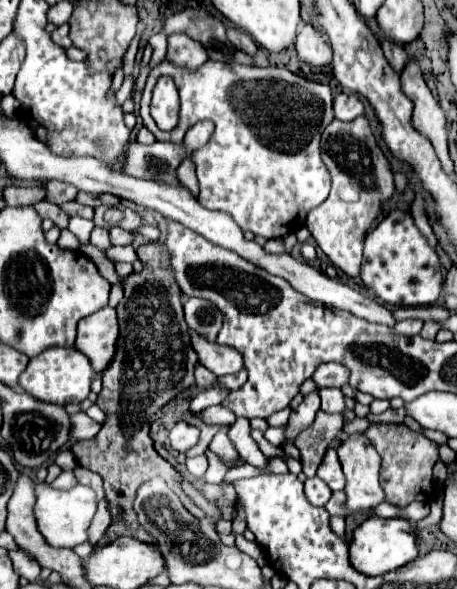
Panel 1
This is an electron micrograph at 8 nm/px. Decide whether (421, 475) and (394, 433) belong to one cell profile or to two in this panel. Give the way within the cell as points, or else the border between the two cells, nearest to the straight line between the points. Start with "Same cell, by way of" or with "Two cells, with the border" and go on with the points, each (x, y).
Same cell, by way of (406, 458)

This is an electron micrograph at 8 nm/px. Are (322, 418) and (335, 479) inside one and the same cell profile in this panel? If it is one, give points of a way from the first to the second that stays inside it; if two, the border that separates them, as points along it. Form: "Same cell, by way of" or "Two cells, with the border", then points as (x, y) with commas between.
Two cells, with the border (317, 475), (325, 453), (340, 438)

